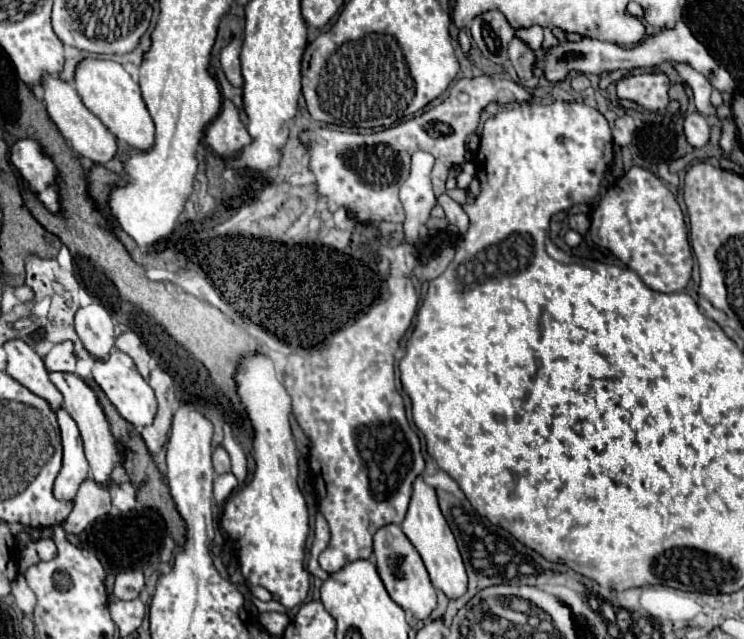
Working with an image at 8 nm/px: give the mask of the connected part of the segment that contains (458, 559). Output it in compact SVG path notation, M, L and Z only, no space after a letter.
M420 476L414 480L410 508L408 508L406 518L402 522L402 530L408 536L408 540L416 546L416 550L420 552L420 556L422 556L422 560L426 564L426 570L430 574L432 584L438 590L442 590L450 600L456 600L456 598L464 596L464 592L468 588L468 576L466 576L466 568L464 568L462 556L458 552L454 534L446 526L446 520L442 518L442 512L438 508L438 500L436 500L434 488L428 486Z

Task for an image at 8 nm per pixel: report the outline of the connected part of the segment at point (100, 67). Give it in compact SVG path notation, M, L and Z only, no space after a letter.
M84 58L74 70L74 88L86 108L96 114L120 142L126 142L136 150L150 150L154 144L154 122L142 102L138 82L132 80L122 64L104 58Z

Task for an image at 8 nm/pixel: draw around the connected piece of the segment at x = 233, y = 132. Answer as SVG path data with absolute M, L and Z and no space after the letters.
M230 100L224 102L218 118L208 124L206 142L220 158L226 158L226 154L234 154L238 146L246 146L246 142L250 142L246 126L240 122L238 110Z

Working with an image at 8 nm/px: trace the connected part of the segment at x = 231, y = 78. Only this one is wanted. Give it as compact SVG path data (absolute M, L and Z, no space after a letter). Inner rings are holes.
M234 38L222 52L220 52L220 62L224 68L224 74L232 86L242 86L242 74L240 74L240 48L242 40Z

